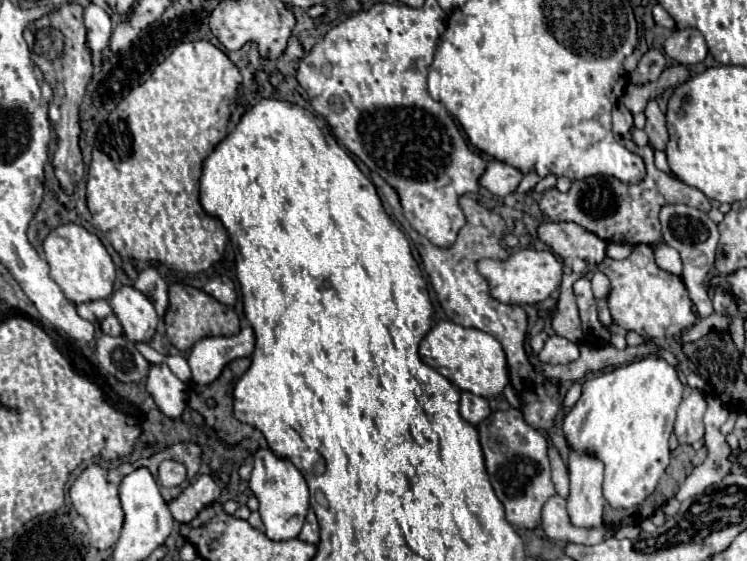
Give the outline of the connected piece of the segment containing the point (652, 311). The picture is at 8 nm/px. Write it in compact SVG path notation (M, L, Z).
M647 244L633 246L633 252L625 260L605 258L597 266L597 270L607 274L607 278L611 280L613 290L609 296L609 310L613 322L617 322L621 328L633 330L645 340L663 342L665 338L679 336L683 330L695 324L697 320L695 306L689 298L683 278L657 268L651 246Z

